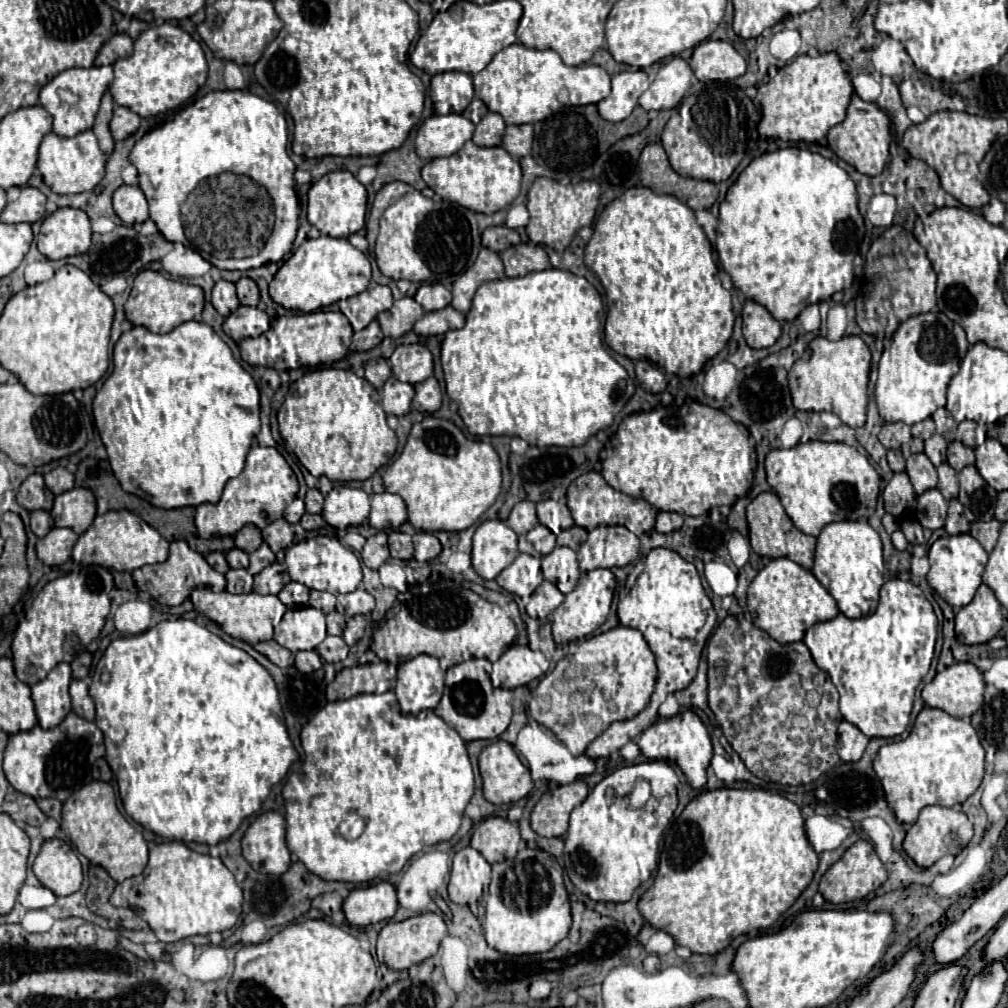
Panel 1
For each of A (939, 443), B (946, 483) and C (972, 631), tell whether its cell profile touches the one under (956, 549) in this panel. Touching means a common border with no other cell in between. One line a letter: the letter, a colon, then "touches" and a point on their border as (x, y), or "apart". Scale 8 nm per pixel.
A: apart
B: apart
C: touches (971, 599)

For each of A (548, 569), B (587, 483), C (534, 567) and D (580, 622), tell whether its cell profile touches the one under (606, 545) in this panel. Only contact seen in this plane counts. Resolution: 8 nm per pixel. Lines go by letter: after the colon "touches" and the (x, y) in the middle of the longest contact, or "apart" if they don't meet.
A: touches (577, 562)
B: touches (617, 525)
C: apart
D: touches (596, 568)

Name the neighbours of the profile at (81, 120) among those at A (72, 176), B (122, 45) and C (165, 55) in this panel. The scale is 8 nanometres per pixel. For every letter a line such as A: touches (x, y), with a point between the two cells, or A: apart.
A: touches (70, 136)
B: touches (103, 65)
C: touches (113, 77)

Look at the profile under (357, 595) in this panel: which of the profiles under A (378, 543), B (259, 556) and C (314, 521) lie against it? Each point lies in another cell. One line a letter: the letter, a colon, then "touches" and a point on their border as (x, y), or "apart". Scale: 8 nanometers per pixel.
A: apart
B: apart
C: apart

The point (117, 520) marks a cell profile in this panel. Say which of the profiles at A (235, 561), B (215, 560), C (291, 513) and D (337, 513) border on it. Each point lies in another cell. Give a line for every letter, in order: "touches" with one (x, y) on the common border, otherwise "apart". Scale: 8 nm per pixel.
A: apart
B: apart
C: apart
D: apart

